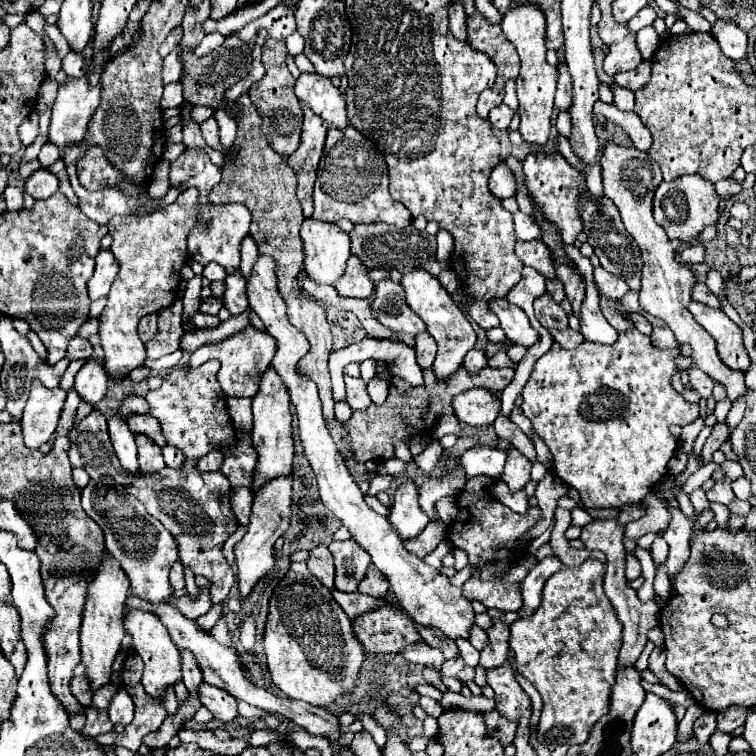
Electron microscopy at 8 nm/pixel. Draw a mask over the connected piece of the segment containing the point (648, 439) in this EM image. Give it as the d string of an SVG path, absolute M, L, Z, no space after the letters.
M630 331L630 333L622 333L618 337L616 343L612 345L600 345L600 343L590 343L590 341L584 341L580 347L572 349L572 351L564 351L558 343L554 343L554 347L544 353L536 365L534 365L534 371L522 391L522 399L524 403L520 405L520 411L522 415L526 415L530 421L532 421L532 429L536 431L536 435L548 445L550 453L552 453L552 467L554 467L554 473L564 481L568 483L572 489L576 489L580 493L580 499L584 501L586 507L590 509L610 509L610 507L624 507L624 505L636 505L636 503L642 503L644 497L652 491L652 487L668 473L666 465L670 461L670 457L676 453L676 447L678 447L678 439L672 437L670 433L670 425L688 425L692 421L698 419L698 405L694 403L688 403L680 393L676 393L670 385L670 379L672 375L678 371L678 367L674 365L674 357L680 355L678 349L672 349L672 351L664 351L664 349L656 349L650 341L650 337L642 335L640 331Z

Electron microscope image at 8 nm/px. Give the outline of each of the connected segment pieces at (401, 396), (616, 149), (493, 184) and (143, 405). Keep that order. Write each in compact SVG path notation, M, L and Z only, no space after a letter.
M460 367L446 381L438 381L434 377L434 371L426 369L424 379L426 379L426 383L422 387L410 387L400 377L392 377L390 393L388 393L388 399L386 399L384 405L370 405L366 411L354 411L352 419L348 423L344 423L344 427L350 433L350 449L354 451L356 461L360 461L360 463L368 463L368 461L382 463L382 461L394 457L392 437L398 435L406 441L410 439L410 435L404 429L404 423L410 423L412 427L416 427L422 435L426 435L426 433L430 435L442 415L452 415L452 399L458 393L474 389L474 387L486 387L490 391L504 391L504 387L514 379L514 369L510 369L510 367L506 367L506 369L486 367L478 375L470 375L470 373L466 373L464 367Z
M608 143L602 151L600 165L602 165L604 195L616 203L626 231L634 237L634 241L640 247L640 255L642 255L640 305L654 317L664 319L668 323L668 327L674 331L674 337L680 345L686 343L692 347L692 353L690 353L692 367L702 369L706 375L710 375L714 379L714 383L724 385L728 399L734 403L736 399L740 399L742 395L748 393L746 383L744 383L744 373L732 371L730 367L726 367L720 361L714 339L706 333L706 329L702 329L702 325L698 325L698 321L694 321L694 317L690 317L690 311L686 309L686 305L690 305L690 301L692 301L690 295L692 295L692 287L696 285L696 275L686 265L676 261L676 249L680 245L672 243L666 237L666 231L652 217L654 189L658 189L658 185L662 181L662 171L658 167L658 163L650 161L650 157L644 151L638 151L634 147L626 149L616 143Z
M500 163L498 167L494 167L492 175L490 175L490 191L498 197L498 199L506 199L516 195L516 185L514 185L514 177L510 173L510 169Z
M128 395L126 399L124 399L124 403L120 405L120 409L118 409L118 417L130 417L130 415L134 415L134 413L138 413L138 415L142 415L142 413L148 413L148 403L146 403L146 399L144 397L136 397L136 395Z

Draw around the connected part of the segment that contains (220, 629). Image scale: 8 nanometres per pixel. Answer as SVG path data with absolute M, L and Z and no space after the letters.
M220 617L220 621L212 627L212 631L210 631L210 635L220 643L220 645L224 645L224 647L228 647L228 649L232 649L238 657L240 657L240 653L238 653L238 649L236 649L236 645L232 643L232 639L230 639L230 631L228 631L228 623L226 623L223 617Z

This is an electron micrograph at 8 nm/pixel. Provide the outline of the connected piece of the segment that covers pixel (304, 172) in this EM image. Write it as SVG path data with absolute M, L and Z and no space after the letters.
M308 105L304 107L304 127L302 127L302 141L294 155L288 157L288 165L294 169L298 177L298 201L302 203L302 211L306 217L312 215L312 187L316 181L318 161L322 157L324 141L328 125L312 113Z

